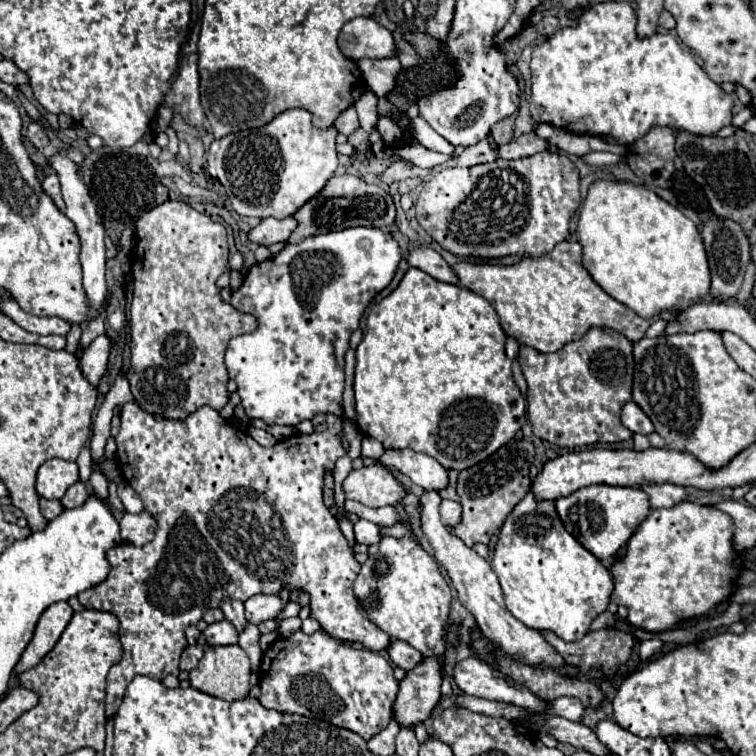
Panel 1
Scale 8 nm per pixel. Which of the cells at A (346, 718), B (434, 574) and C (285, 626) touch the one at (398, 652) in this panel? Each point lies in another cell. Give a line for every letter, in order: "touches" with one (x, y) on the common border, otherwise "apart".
A: touches (389, 659)
B: touches (410, 645)
C: apart

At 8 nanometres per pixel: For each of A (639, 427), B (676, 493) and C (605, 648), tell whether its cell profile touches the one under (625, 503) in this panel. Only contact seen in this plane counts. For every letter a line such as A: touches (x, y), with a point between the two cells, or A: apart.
A: apart
B: touches (647, 496)
C: apart

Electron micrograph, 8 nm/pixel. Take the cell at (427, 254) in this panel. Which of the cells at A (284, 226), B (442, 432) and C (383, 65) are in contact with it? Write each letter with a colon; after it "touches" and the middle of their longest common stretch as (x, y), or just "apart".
A: apart
B: touches (434, 277)
C: apart

